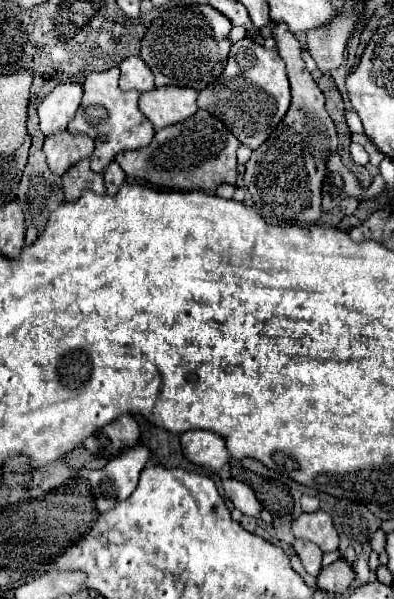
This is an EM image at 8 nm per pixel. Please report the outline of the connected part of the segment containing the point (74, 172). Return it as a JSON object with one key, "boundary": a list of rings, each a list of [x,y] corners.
{"boundary":[[[87,158],[79,160],[75,166],[71,166],[63,174],[63,192],[65,192],[67,202],[73,202],[75,198],[79,198],[79,194],[83,190],[93,190],[97,194],[105,194],[103,174],[91,172]]]}

